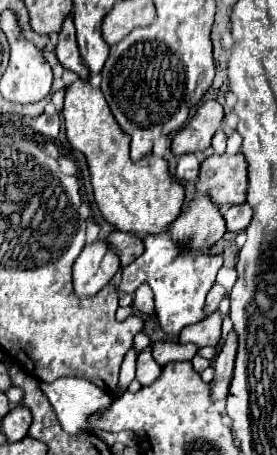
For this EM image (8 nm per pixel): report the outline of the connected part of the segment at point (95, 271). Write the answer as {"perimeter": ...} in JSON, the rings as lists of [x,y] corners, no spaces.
{"perimeter":[[[106,240],[86,244],[74,264],[74,290],[78,296],[100,292],[120,268],[118,252]]]}

